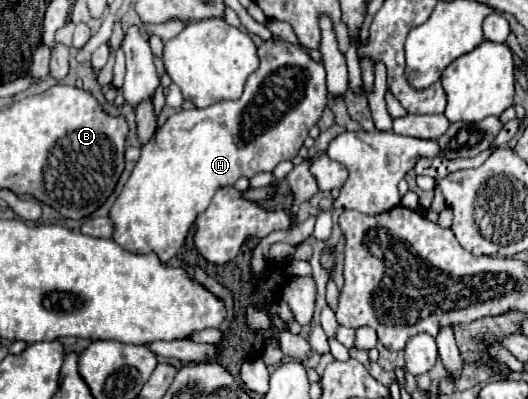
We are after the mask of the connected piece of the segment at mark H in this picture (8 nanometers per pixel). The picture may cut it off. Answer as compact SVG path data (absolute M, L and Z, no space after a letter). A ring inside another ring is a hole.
M272 36L270 40L266 40L260 48L258 48L258 58L260 58L260 68L248 78L246 86L244 86L244 92L238 100L222 100L218 104L212 104L208 108L192 108L192 110L180 110L176 112L174 116L170 116L162 126L158 126L158 130L154 132L154 136L142 146L142 156L140 160L136 162L128 182L124 184L124 190L120 192L120 196L116 198L112 210L110 210L110 218L114 220L114 240L118 244L122 244L122 248L130 250L130 252L156 252L160 256L162 262L168 262L172 256L178 254L178 250L182 248L184 244L184 238L190 230L190 226L194 224L196 216L202 214L208 204L212 202L214 194L218 188L222 186L232 186L240 176L246 176L246 178L252 178L254 174L260 174L260 172L272 172L280 162L284 160L292 160L298 150L302 148L304 140L308 138L308 130L312 126L316 126L316 122L320 120L324 108L326 108L326 102L328 102L328 92L326 92L326 70L324 70L324 64L320 60L314 60L310 58L308 54L308 48L304 48L302 44L292 44L280 36Z

